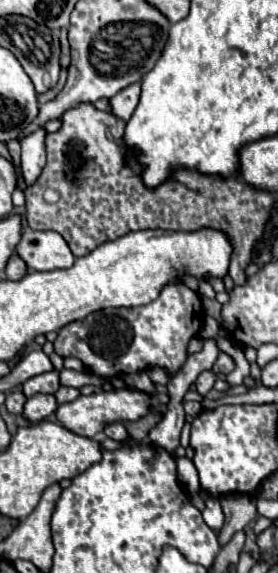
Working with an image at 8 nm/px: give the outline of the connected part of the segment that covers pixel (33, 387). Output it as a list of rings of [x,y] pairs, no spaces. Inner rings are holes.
[[[52,370],[52,372],[46,372],[46,374],[40,374],[40,376],[34,376],[30,380],[26,380],[22,386],[24,386],[24,396],[26,398],[32,398],[34,394],[56,394],[58,388],[60,388],[60,382],[58,382],[58,374],[60,370]]]

